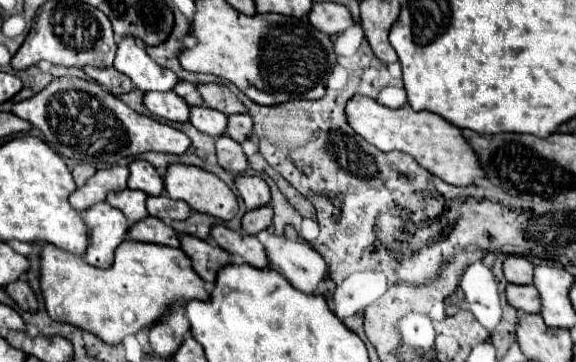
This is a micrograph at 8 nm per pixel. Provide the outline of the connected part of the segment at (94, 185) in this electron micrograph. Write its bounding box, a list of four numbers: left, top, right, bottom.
[70,167,128,211]

